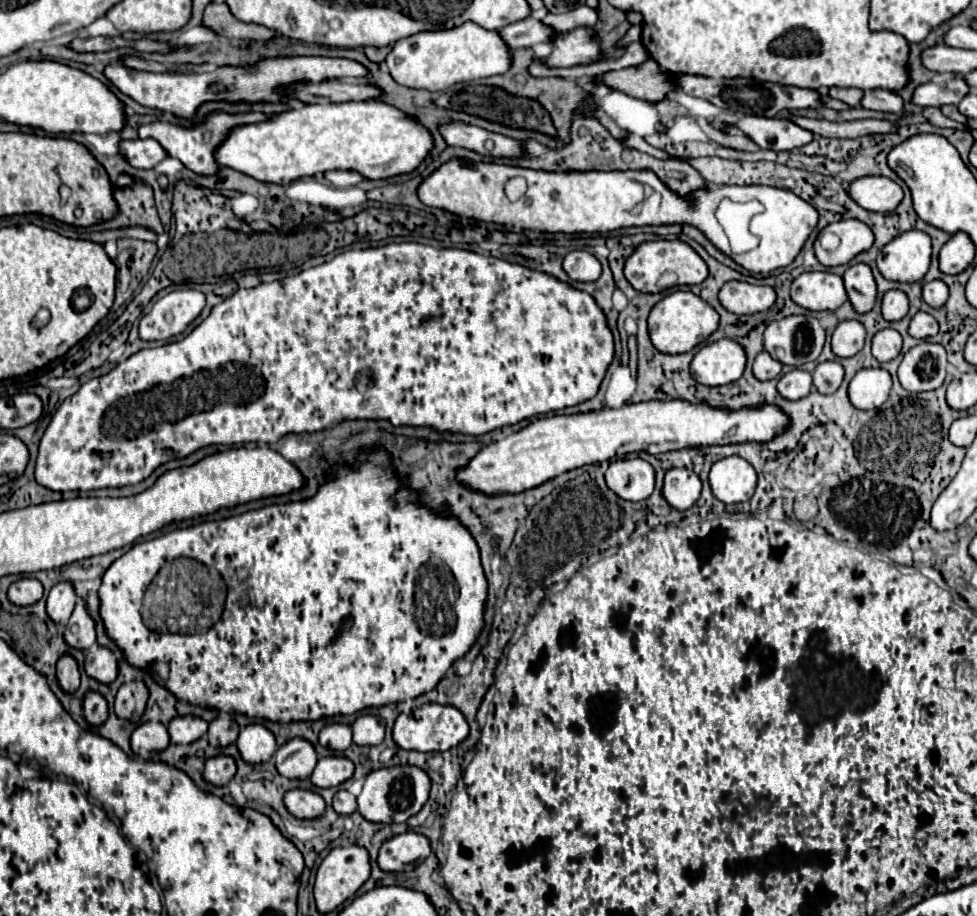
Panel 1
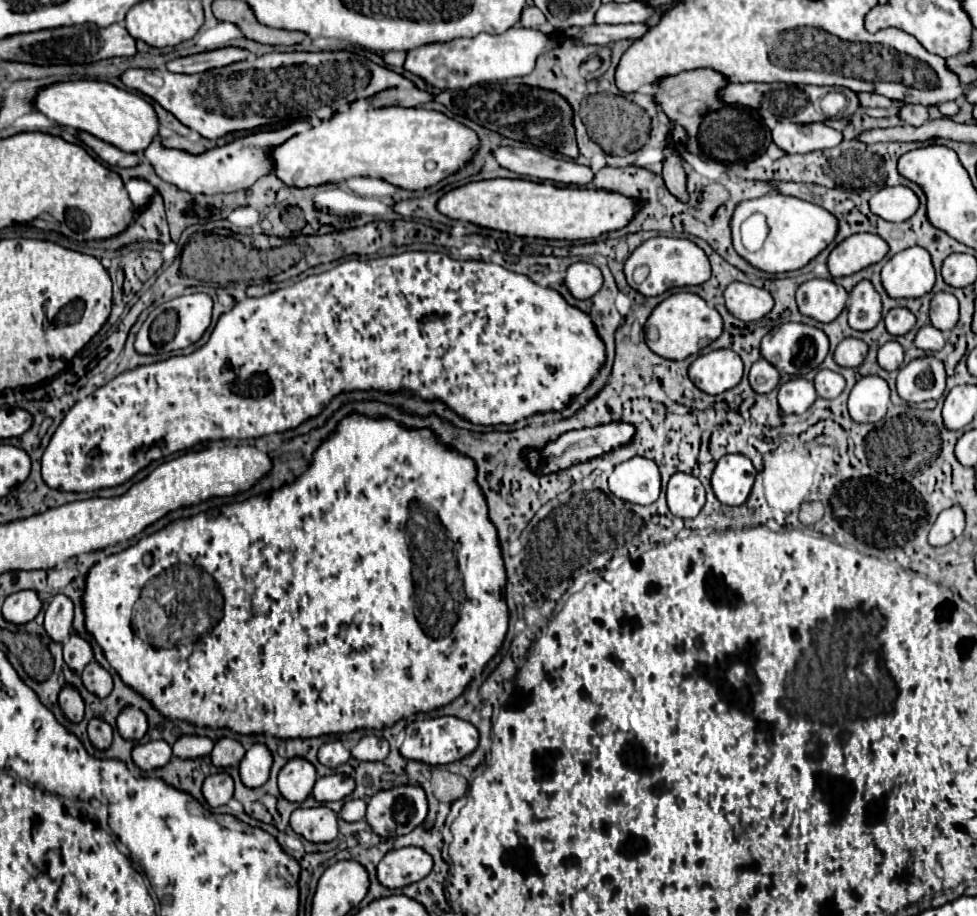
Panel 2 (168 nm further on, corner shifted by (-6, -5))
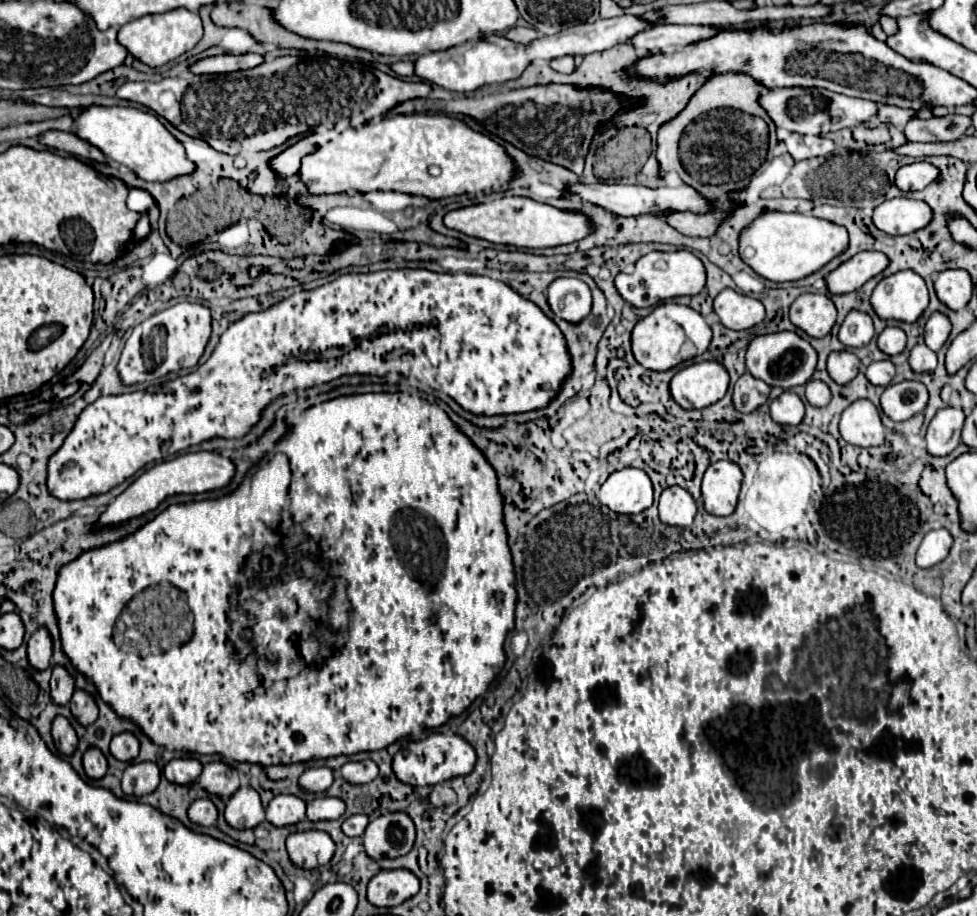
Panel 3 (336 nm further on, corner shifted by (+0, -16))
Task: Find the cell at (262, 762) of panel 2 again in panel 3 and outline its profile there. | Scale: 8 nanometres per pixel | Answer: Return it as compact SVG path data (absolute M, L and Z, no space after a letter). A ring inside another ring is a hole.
M240 786L236 794L232 794L226 802L226 820L234 828L254 828L264 820L264 808L260 802L260 794L252 786Z

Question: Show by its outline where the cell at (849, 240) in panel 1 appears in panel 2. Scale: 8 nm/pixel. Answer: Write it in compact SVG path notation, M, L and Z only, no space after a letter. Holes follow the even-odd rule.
M858 233L842 241L828 257L828 269L834 279L854 275L878 261L888 253L888 245L874 233Z

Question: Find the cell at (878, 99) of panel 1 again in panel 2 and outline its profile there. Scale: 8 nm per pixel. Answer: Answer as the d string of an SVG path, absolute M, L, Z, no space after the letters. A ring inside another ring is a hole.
M904 105L902 111L900 111L900 119L912 127L918 127L918 125L924 125L926 121L930 121L930 115L928 115L928 107L924 105Z

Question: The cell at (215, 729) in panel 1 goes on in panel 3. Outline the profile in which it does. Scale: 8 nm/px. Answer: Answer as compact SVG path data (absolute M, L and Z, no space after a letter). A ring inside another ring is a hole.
M214 760L204 766L204 770L198 778L198 784L202 788L206 788L210 794L218 794L222 798L228 798L238 790L240 778L238 778L238 770L234 766Z

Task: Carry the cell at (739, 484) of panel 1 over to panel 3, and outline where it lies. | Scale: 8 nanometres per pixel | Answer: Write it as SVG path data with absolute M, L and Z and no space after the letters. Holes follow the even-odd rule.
M726 460L708 466L702 480L704 508L714 516L730 516L736 508L742 484L742 470Z

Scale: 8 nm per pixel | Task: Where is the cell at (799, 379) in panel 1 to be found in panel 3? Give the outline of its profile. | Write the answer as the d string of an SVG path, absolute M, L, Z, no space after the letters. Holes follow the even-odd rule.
M784 390L776 400L770 402L770 416L778 424L800 424L804 418L804 402L792 390Z

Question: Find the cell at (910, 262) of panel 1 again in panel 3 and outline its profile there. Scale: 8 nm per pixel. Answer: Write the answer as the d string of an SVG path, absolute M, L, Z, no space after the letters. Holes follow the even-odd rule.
M902 270L882 278L872 292L872 308L882 320L916 322L928 306L928 288L920 274Z

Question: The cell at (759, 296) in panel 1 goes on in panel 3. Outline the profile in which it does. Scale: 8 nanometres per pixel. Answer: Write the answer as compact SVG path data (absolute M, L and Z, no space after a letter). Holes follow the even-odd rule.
M730 288L722 290L716 296L714 312L718 314L720 322L730 330L748 330L766 318L760 300L738 294Z

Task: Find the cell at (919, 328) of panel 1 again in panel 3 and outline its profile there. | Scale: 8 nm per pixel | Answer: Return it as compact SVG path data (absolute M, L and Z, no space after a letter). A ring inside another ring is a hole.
M916 344L910 352L910 366L914 372L930 372L936 368L936 352L926 344Z

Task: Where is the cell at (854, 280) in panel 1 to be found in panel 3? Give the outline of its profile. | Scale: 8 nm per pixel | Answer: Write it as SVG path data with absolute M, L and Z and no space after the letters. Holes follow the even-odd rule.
M852 310L848 312L848 316L844 318L838 338L842 344L850 346L850 348L860 348L866 346L874 336L874 324L872 318L866 312L860 310Z

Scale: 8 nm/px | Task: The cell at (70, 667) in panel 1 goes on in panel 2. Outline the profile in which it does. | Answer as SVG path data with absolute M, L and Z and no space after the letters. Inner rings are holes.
M66 685L62 691L60 691L60 709L64 711L66 719L72 721L72 723L80 723L84 719L84 701L80 697L80 693Z

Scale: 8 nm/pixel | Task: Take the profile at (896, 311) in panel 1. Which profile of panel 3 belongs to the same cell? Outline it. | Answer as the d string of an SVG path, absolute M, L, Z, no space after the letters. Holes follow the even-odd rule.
M888 326L878 336L878 348L888 356L900 354L904 350L904 346L906 346L906 334L898 326Z

